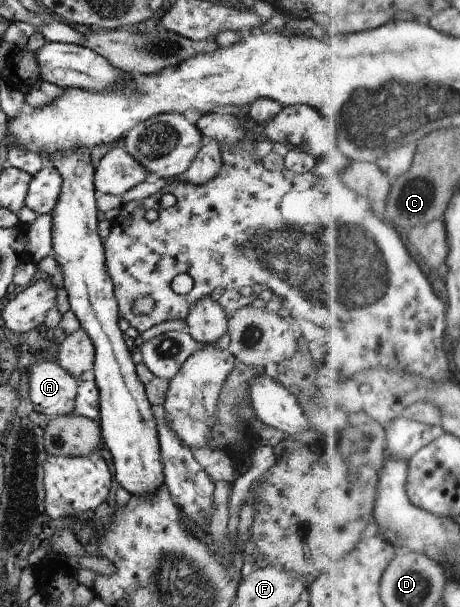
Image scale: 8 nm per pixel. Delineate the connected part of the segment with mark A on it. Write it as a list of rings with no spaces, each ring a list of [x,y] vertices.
[[[56,361],[34,364],[28,371],[28,397],[33,409],[49,418],[71,414],[78,380]]]

